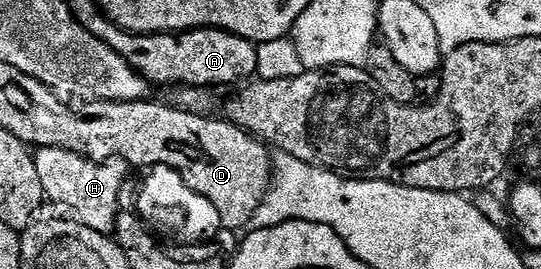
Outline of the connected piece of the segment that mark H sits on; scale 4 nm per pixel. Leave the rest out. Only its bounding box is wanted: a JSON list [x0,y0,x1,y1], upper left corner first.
[35,146,131,235]

